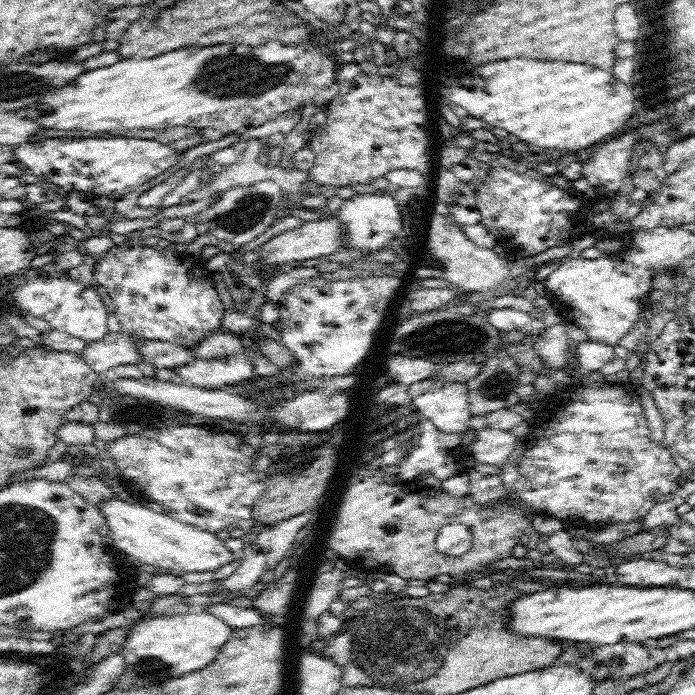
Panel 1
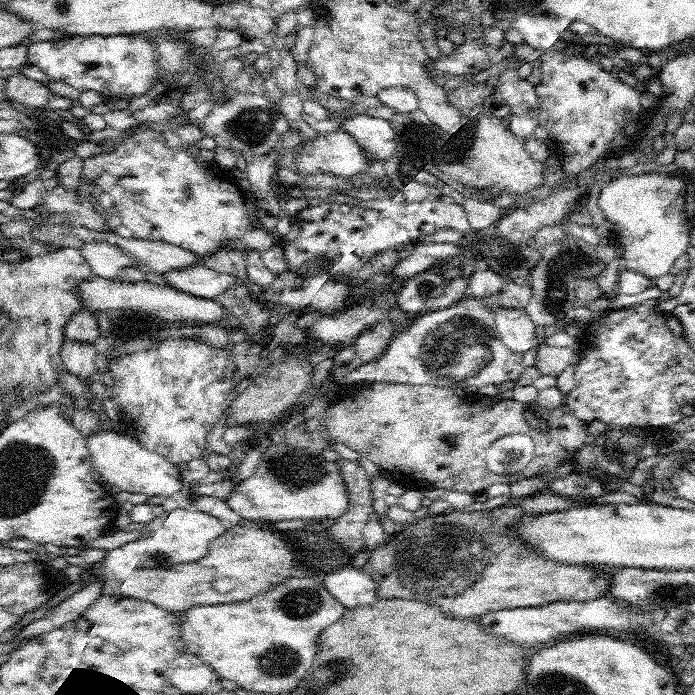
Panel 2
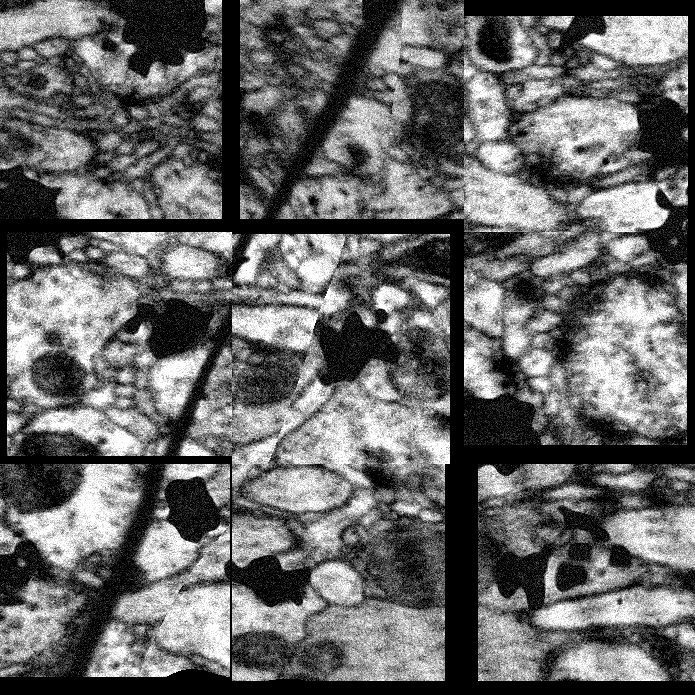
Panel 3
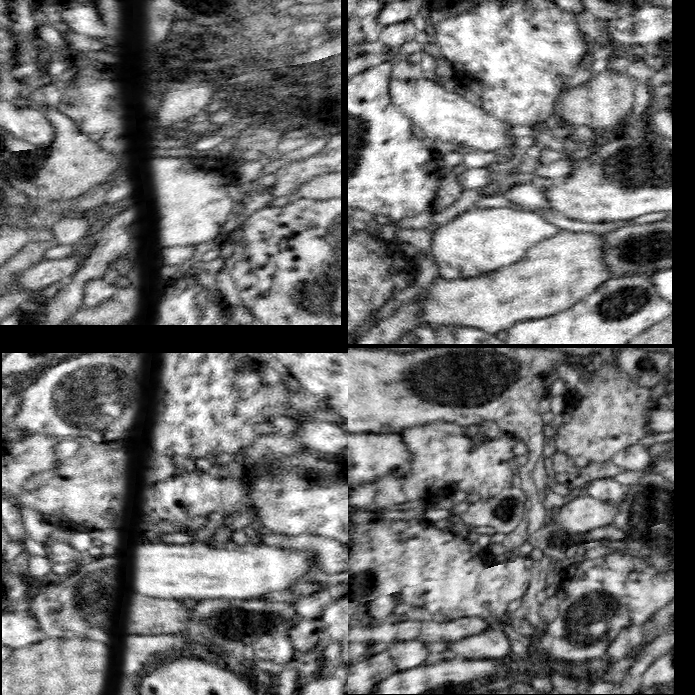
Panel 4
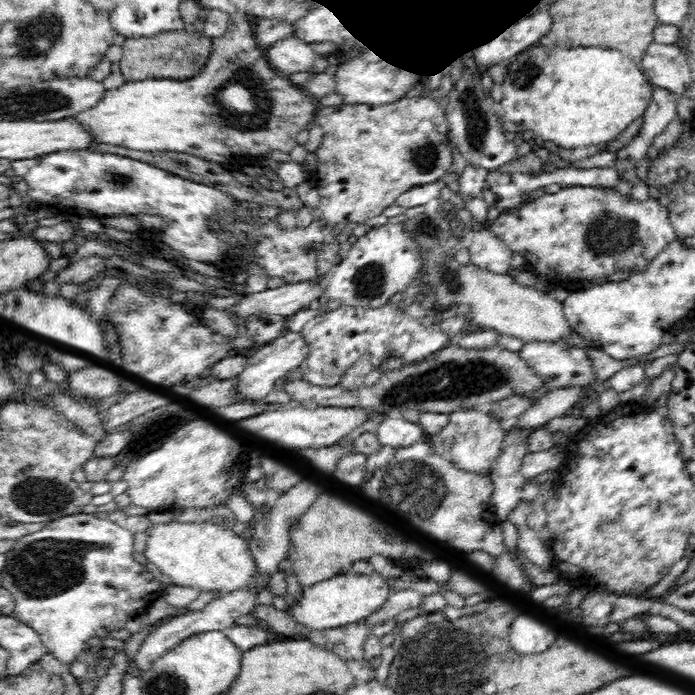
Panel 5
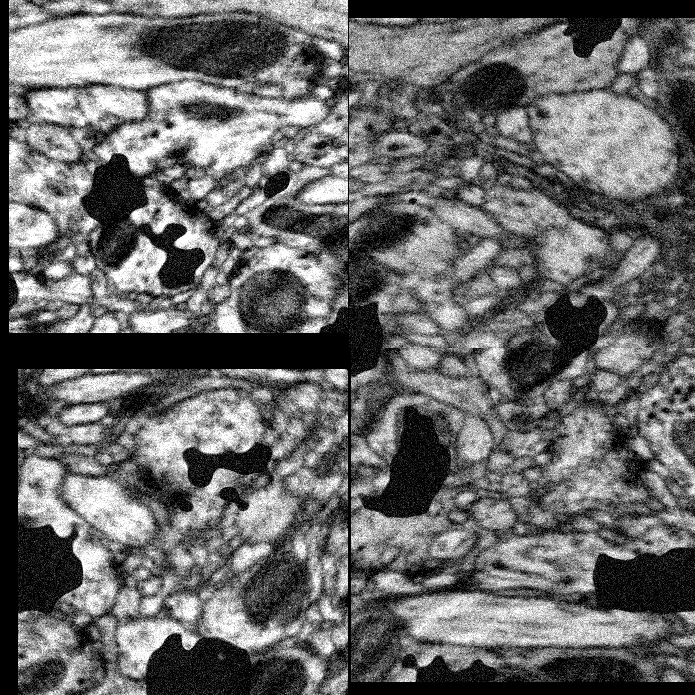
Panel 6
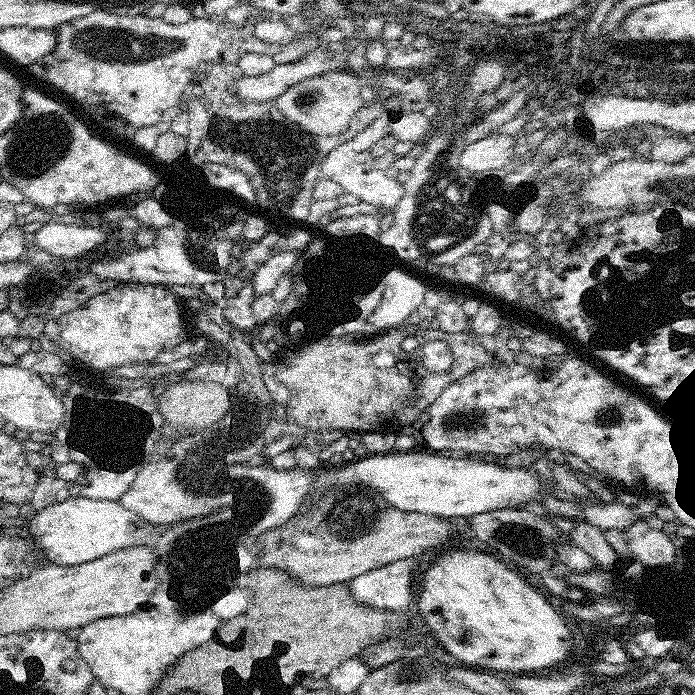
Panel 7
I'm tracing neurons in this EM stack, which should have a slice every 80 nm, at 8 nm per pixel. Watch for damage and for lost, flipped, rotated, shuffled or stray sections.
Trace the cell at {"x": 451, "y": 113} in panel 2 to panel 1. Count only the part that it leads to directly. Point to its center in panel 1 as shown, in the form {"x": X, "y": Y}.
{"x": 374, "y": 126}

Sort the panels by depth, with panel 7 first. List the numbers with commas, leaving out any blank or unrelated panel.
7, 6, 4, 2, 1, 3, 5

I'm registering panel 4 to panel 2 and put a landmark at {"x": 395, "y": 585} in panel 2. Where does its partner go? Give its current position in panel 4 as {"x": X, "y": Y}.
{"x": 74, "y": 622}

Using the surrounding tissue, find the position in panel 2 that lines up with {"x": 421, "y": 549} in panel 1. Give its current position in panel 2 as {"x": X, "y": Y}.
{"x": 476, "y": 463}

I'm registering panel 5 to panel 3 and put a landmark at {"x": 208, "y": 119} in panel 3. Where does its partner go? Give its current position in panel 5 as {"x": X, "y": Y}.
{"x": 183, "y": 251}

